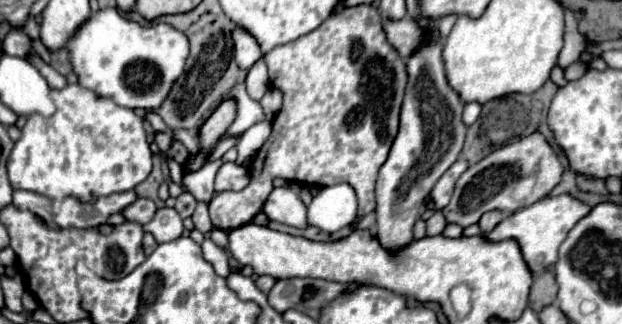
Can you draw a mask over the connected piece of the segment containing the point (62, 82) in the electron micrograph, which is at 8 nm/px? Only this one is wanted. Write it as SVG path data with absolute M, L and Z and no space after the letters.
M34 55L34 57L30 57L28 61L32 61L32 65L46 77L46 81L52 89L64 89L66 85L68 85L68 81L66 81L66 77L64 75L60 75L60 73L56 73L50 65L46 65L38 55Z

